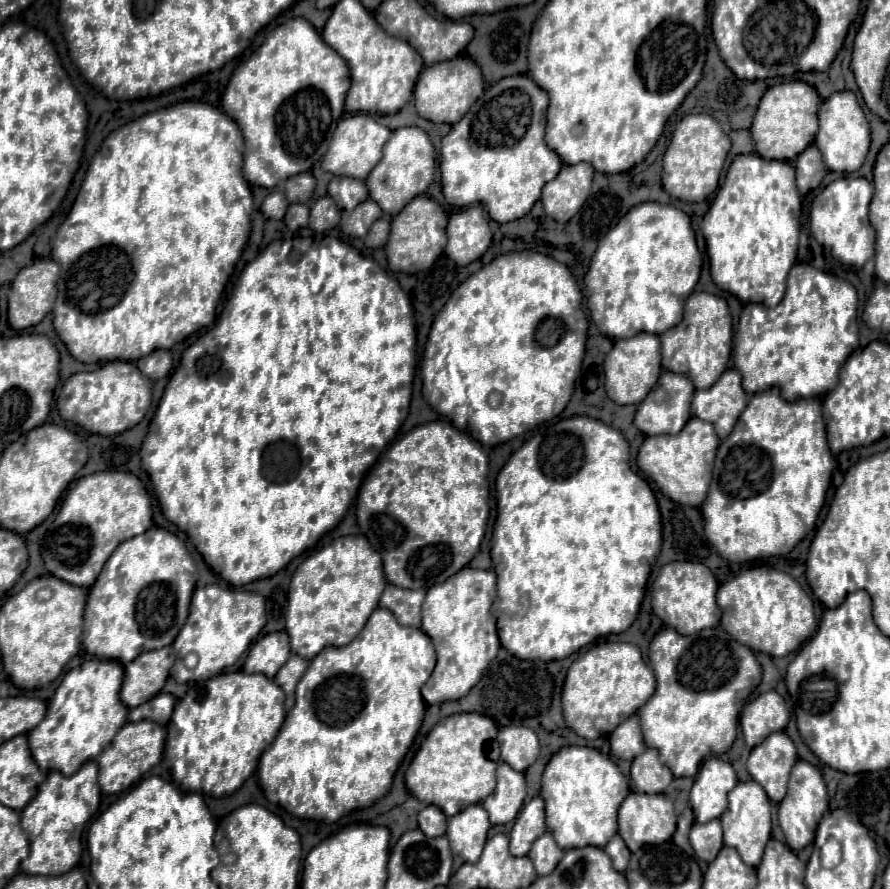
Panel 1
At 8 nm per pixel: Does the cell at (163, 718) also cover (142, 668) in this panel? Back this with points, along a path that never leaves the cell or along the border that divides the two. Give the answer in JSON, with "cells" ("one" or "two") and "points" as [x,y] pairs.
{"cells":"two","points":[[129,709],[145,704],[162,691]]}

